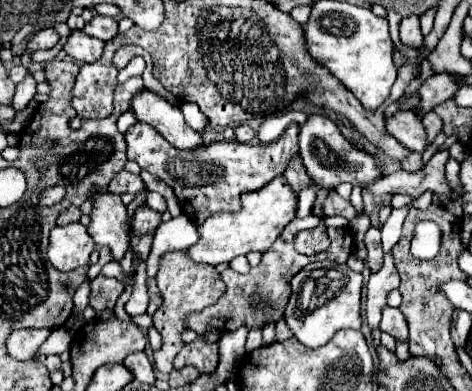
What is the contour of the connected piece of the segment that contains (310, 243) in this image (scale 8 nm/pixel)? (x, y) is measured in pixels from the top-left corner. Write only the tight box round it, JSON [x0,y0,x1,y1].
[294,223,330,255]

